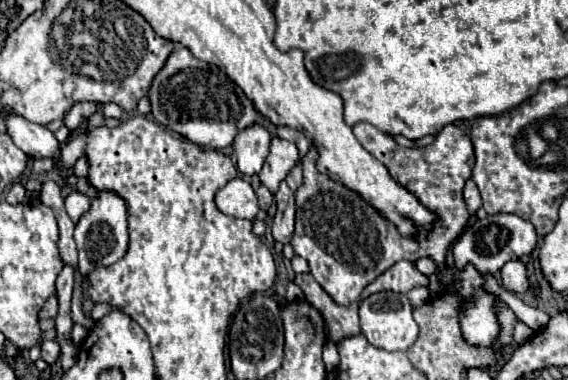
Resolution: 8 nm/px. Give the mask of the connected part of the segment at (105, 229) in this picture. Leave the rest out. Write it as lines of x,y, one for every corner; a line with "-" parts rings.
72,174
68,178
68,184
74,190
84,192
92,198
92,208
80,218
80,222
74,228
74,240
78,246
78,270
80,270
80,276
86,278
92,270
96,270
100,266
110,266
126,254
126,248
128,248
126,204
122,204
122,200
118,200
118,196
114,196
114,192
96,192
90,186
88,178
76,178

